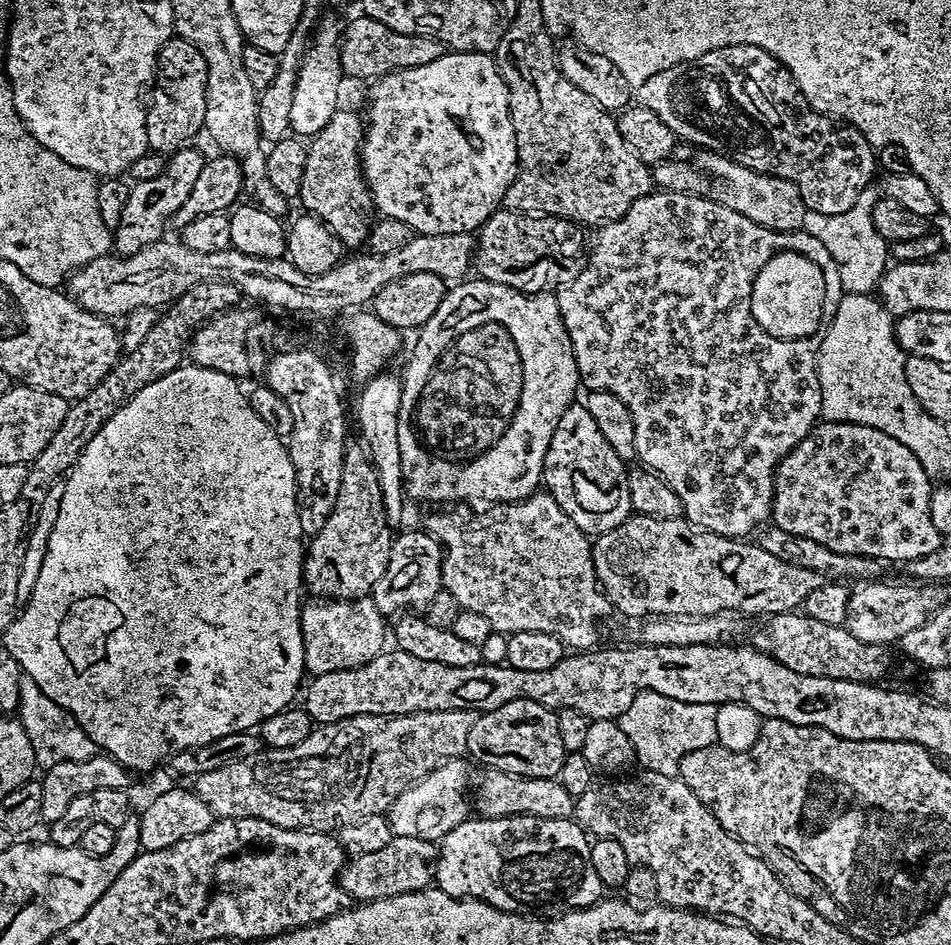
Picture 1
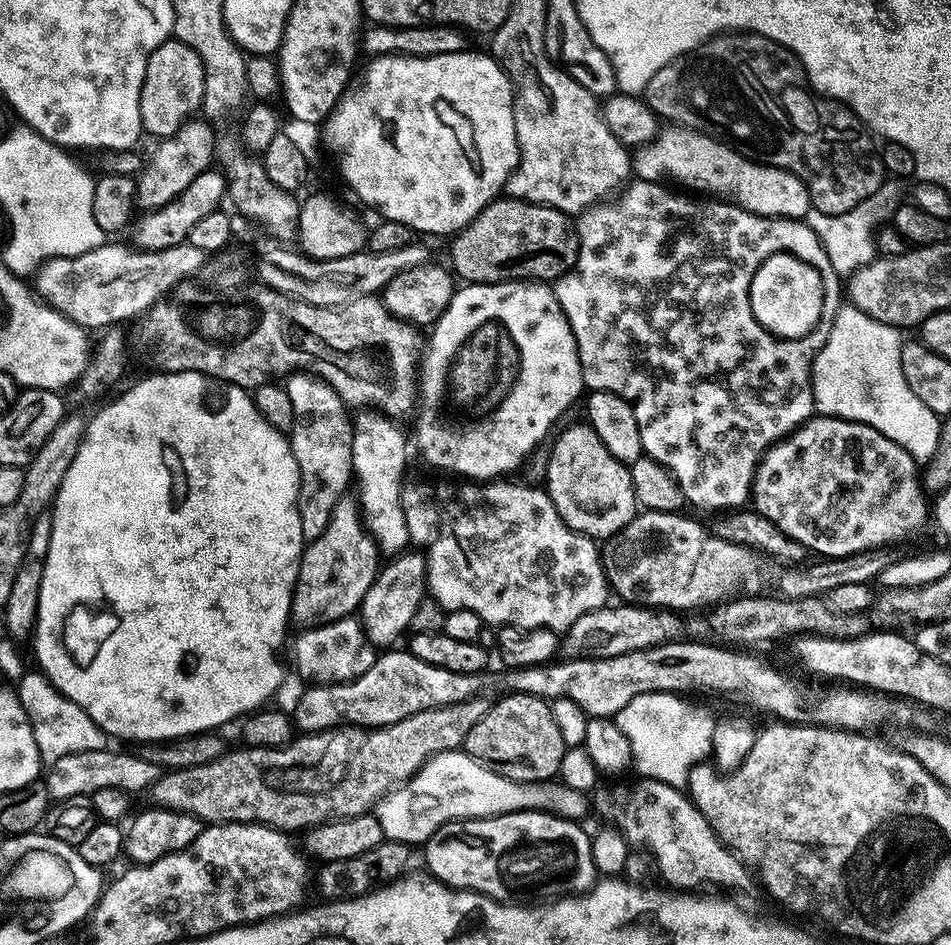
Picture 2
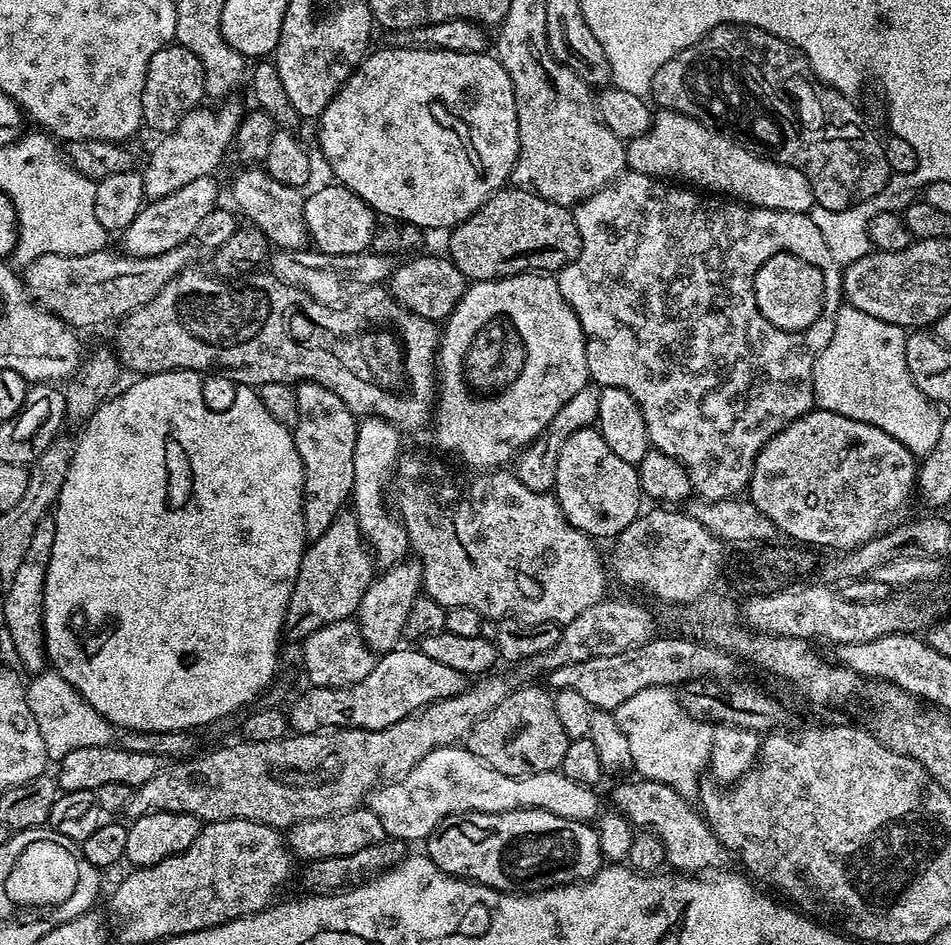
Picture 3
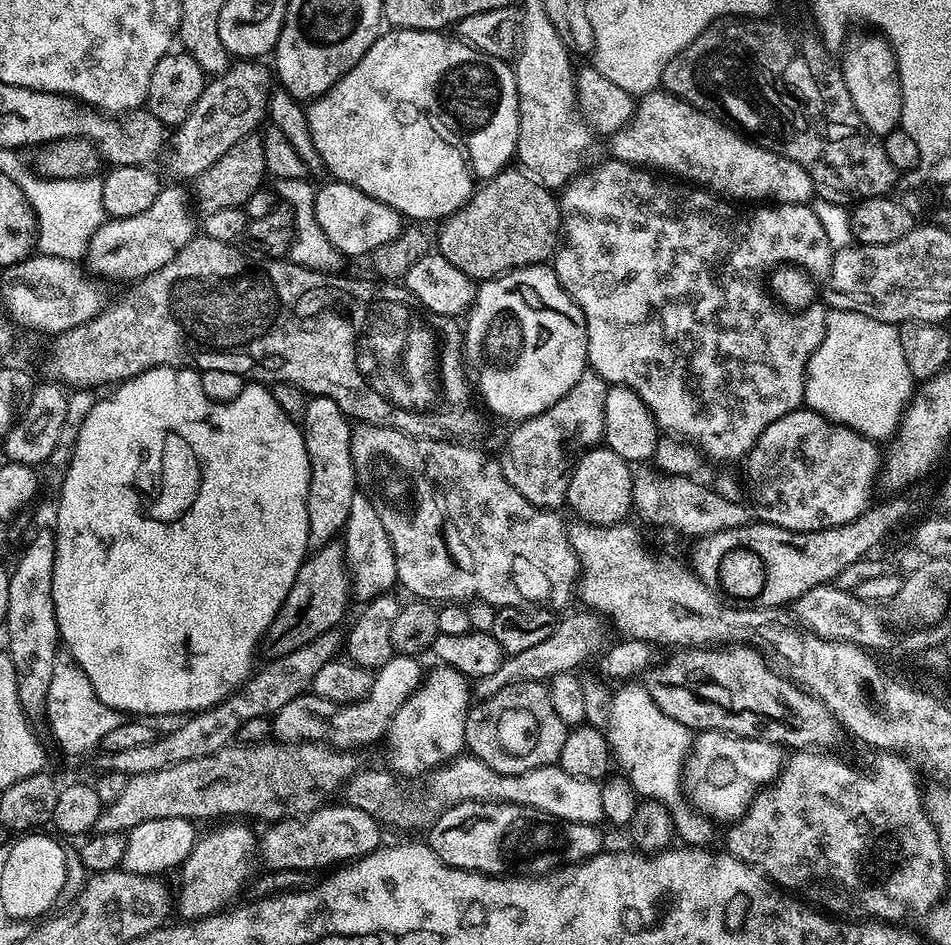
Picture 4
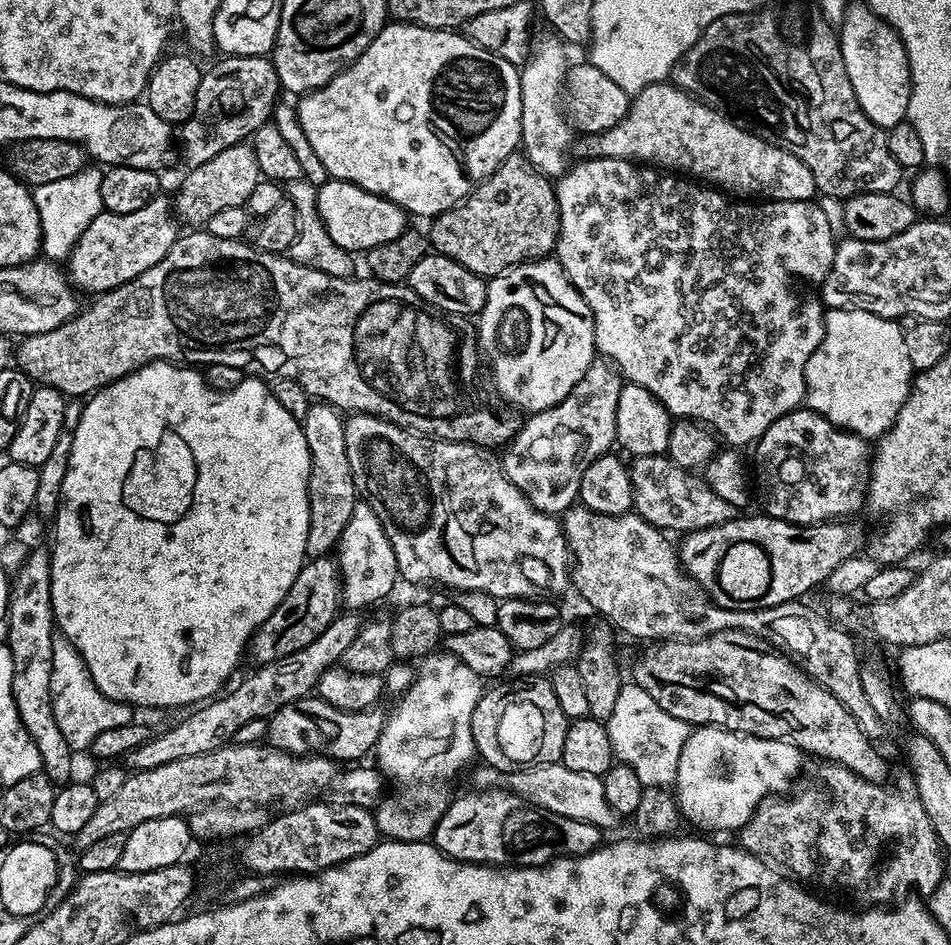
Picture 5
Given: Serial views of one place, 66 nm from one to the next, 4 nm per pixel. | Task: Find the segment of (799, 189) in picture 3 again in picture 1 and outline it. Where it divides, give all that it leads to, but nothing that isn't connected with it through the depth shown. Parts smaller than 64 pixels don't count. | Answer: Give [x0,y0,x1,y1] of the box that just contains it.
[654,150,806,232]

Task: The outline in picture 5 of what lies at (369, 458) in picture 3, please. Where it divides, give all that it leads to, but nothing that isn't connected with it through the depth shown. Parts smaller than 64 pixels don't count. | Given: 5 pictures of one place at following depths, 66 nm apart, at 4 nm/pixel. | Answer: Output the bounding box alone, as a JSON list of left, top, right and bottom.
[339,502,398,609]

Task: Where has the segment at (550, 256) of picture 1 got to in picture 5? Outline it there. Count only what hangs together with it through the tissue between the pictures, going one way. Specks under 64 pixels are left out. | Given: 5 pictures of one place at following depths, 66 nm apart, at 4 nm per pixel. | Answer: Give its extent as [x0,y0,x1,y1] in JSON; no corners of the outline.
[426,154,560,278]

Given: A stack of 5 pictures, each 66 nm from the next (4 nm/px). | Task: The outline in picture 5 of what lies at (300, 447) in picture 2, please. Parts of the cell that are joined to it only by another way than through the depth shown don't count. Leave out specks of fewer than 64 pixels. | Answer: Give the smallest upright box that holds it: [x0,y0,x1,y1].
[302,403,358,558]

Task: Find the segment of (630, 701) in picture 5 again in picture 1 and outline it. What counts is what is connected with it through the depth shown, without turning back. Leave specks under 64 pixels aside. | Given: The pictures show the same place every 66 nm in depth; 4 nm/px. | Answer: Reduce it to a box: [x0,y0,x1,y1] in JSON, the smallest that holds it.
[618,692,717,776]

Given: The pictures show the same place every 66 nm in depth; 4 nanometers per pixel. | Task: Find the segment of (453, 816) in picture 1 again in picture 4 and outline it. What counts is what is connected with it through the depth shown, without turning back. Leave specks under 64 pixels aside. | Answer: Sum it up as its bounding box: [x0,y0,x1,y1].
[342,754,604,830]

